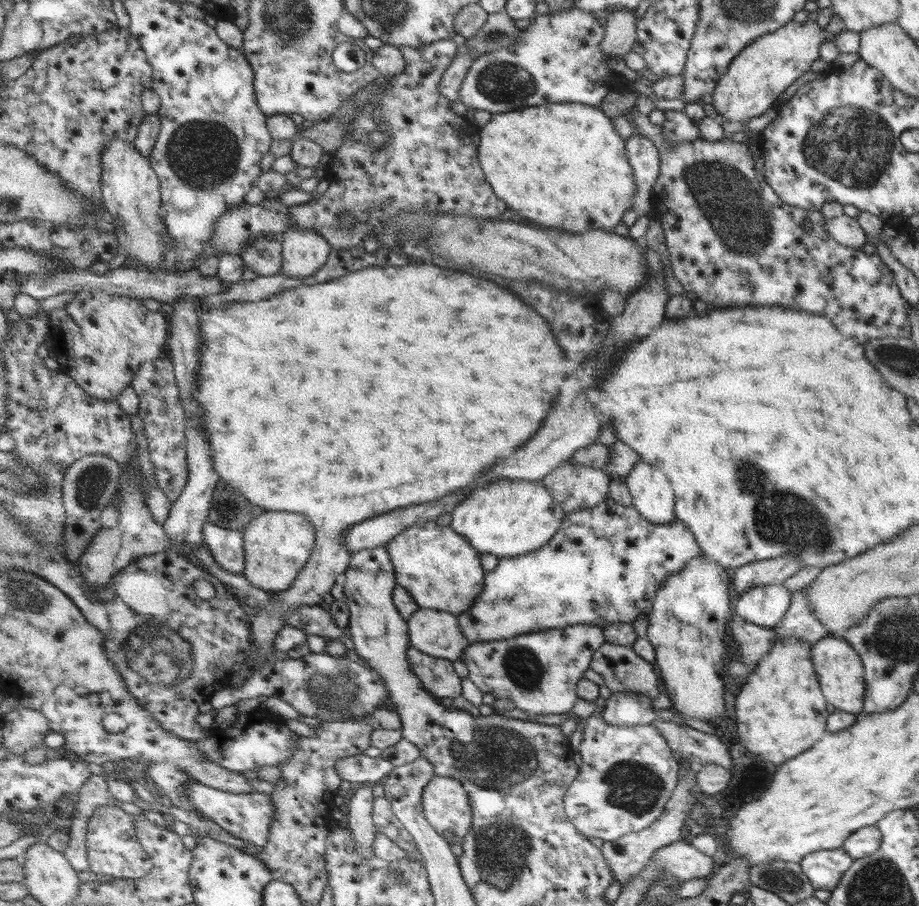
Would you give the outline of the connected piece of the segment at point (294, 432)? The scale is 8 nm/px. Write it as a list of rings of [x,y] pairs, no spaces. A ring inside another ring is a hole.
[[[406,264],[403,268],[395,265],[367,267],[329,282],[303,283],[297,288],[272,295],[269,299],[253,302],[233,301],[221,305],[218,309],[201,310],[198,319],[202,333],[202,346],[206,355],[203,356],[198,370],[199,391],[195,392],[195,399],[199,401],[199,405],[207,415],[205,416],[207,425],[204,428],[211,439],[212,457],[217,474],[227,484],[243,492],[253,504],[263,506],[265,510],[295,512],[307,516],[317,532],[317,543],[310,562],[299,573],[294,586],[290,590],[272,592],[274,594],[272,602],[251,614],[255,649],[255,655],[249,659],[251,665],[255,665],[256,655],[264,658],[275,650],[275,639],[279,631],[287,625],[286,614],[291,609],[301,605],[321,604],[323,596],[331,592],[337,576],[348,571],[352,554],[342,538],[350,530],[350,526],[409,505],[434,503],[451,493],[469,487],[470,484],[481,484],[482,474],[485,471],[497,466],[501,460],[505,460],[515,450],[525,446],[525,442],[537,434],[537,430],[543,426],[543,418],[547,416],[547,408],[553,406],[553,400],[559,394],[559,392],[549,392],[549,388],[545,390],[545,378],[549,374],[547,372],[549,366],[559,366],[559,358],[563,356],[563,350],[559,348],[549,322],[541,318],[535,310],[531,310],[525,302],[521,302],[519,296],[497,286],[495,282],[475,278],[475,276],[465,276],[461,272],[445,270],[431,264],[421,264],[421,266]]]

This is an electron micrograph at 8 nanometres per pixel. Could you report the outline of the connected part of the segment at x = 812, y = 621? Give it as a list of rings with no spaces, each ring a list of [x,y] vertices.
[[[803,589],[790,594],[788,609],[773,630],[777,639],[797,639],[808,645],[829,636],[827,629],[816,619]]]

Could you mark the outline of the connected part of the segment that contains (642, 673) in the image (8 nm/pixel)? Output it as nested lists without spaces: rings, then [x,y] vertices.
[[[605,643],[595,652],[591,670],[597,672],[604,679],[604,686],[609,688],[613,694],[623,691],[635,691],[645,693],[651,700],[663,695],[663,677],[660,675],[659,667],[655,663],[644,660],[635,652],[632,646]]]

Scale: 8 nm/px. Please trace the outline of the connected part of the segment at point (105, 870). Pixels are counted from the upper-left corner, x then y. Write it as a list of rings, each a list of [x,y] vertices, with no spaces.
[[[113,804],[100,806],[91,817],[87,833],[88,858],[91,871],[111,878],[139,879],[149,876],[154,861],[139,842],[134,815]]]

